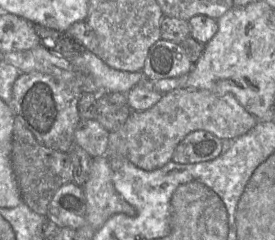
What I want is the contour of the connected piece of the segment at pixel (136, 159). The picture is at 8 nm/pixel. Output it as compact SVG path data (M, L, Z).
M174 89L146 111L131 111L123 125L127 140L127 159L135 166L154 171L171 161L177 145L191 132L204 130L223 141L233 141L252 129L258 120L232 94L207 90Z

